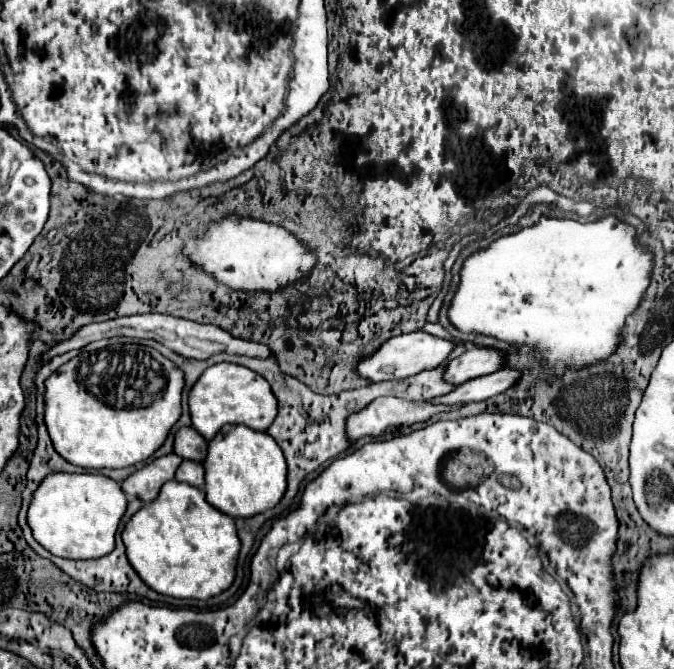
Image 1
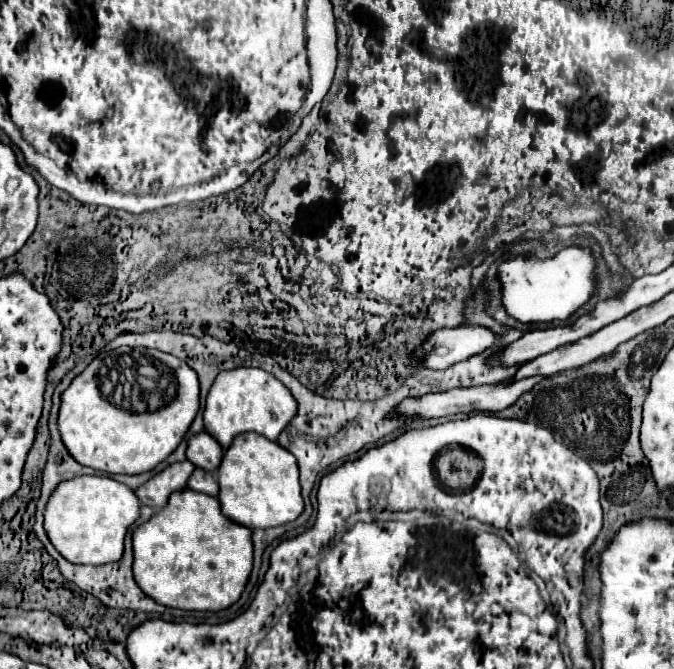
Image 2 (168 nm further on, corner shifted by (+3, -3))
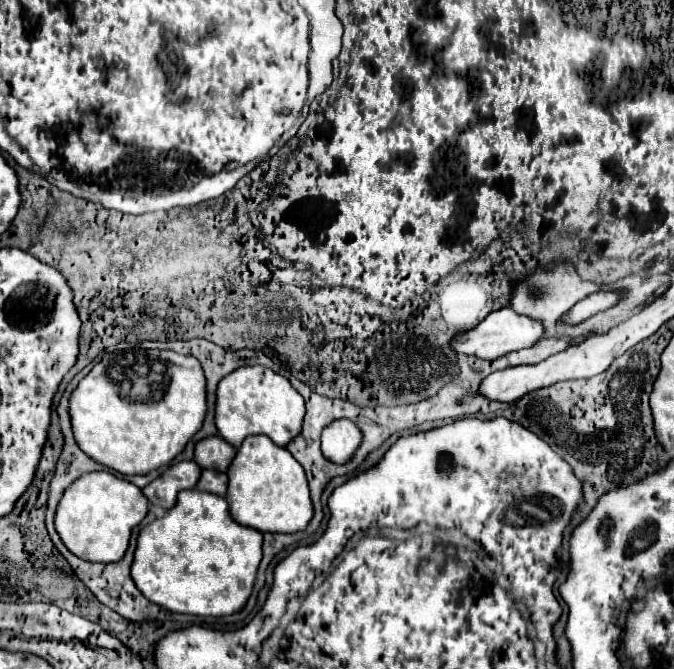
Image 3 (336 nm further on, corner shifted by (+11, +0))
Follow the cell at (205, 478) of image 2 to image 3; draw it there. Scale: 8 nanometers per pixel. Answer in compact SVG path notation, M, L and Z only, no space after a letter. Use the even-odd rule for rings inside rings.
M204 470L202 476L200 476L198 488L204 490L204 492L226 496L226 490L228 490L228 474L224 472L224 482L222 482L222 472L218 472L218 470Z

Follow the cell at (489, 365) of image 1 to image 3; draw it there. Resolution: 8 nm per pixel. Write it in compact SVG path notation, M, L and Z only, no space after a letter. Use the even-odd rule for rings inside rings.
M596 292L596 294L590 294L588 298L580 300L580 302L564 316L564 322L568 322L568 324L578 324L578 322L590 318L592 314L614 306L614 304L618 302L618 298L620 298L618 292Z

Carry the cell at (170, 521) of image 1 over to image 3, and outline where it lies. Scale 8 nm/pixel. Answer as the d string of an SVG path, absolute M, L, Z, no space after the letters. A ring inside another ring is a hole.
M202 490L180 492L176 508L140 530L132 580L154 604L178 614L230 616L240 612L262 562L262 532L232 520L226 498Z

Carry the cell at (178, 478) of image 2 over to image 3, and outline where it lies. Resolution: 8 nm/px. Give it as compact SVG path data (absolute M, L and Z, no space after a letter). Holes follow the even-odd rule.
M194 460L178 462L170 466L162 476L158 476L154 482L150 482L144 488L144 494L148 496L150 504L170 510L176 504L178 492L196 488L200 474L202 474L202 468Z

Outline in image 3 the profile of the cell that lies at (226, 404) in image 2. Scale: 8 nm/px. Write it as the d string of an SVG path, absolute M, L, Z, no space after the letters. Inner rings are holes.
M266 366L238 368L218 384L216 392L216 428L220 436L240 448L244 438L264 434L278 446L288 446L304 424L306 404L304 398L292 388L288 378L276 374Z

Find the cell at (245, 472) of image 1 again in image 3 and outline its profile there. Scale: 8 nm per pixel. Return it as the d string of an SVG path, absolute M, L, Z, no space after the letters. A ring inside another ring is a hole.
M250 436L238 448L236 458L228 470L228 494L230 514L238 524L256 528L260 532L274 534L294 534L306 530L314 516L314 506L310 500L306 472L294 456L272 444L268 436Z

